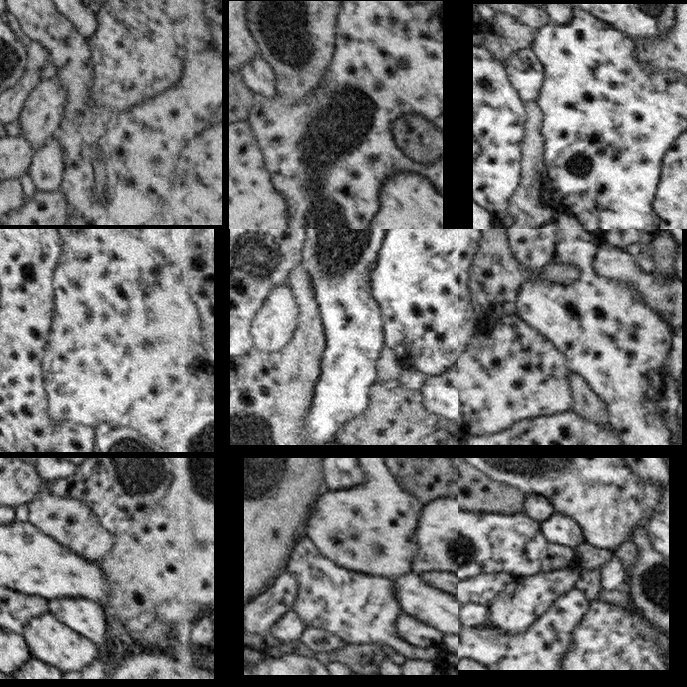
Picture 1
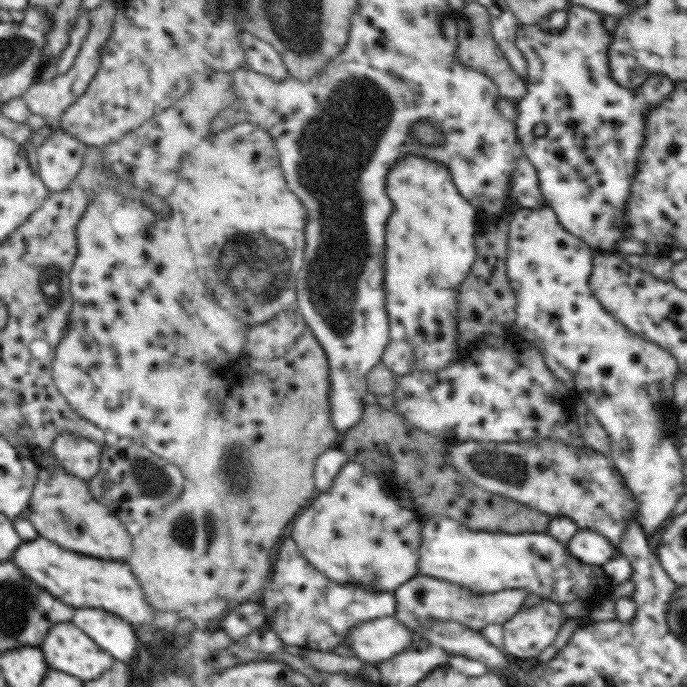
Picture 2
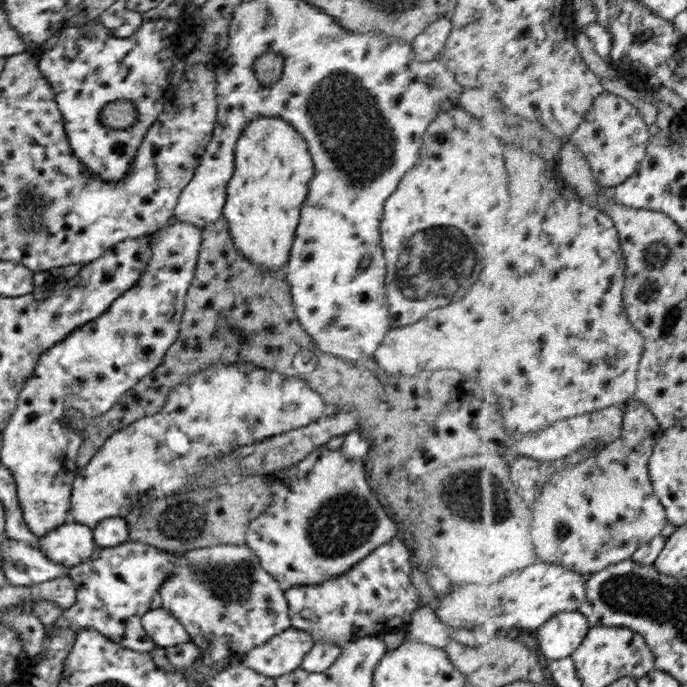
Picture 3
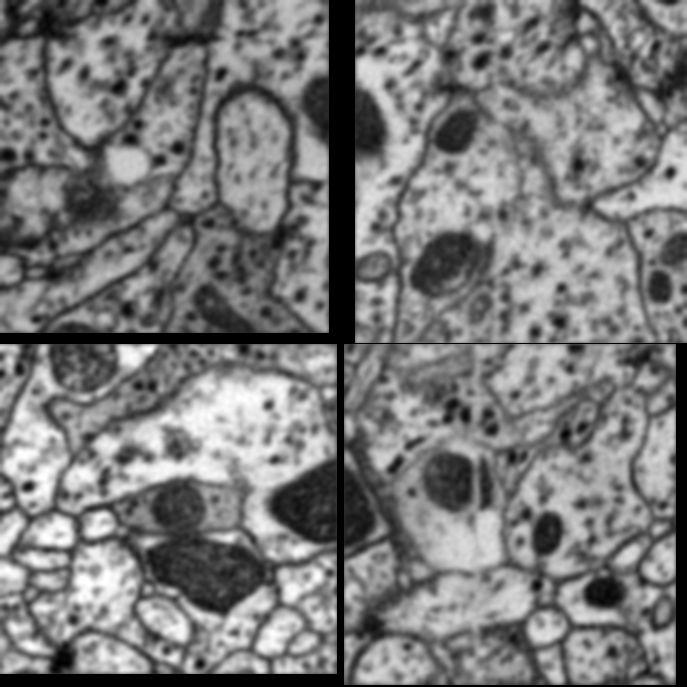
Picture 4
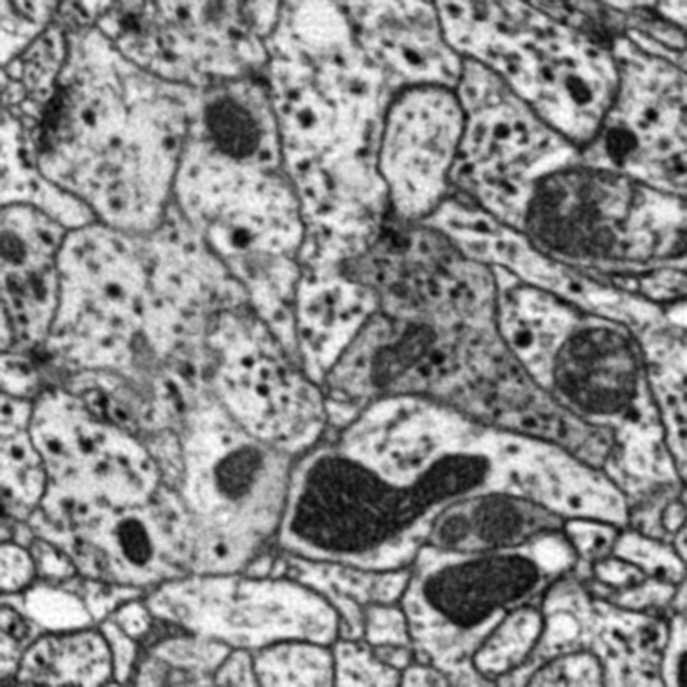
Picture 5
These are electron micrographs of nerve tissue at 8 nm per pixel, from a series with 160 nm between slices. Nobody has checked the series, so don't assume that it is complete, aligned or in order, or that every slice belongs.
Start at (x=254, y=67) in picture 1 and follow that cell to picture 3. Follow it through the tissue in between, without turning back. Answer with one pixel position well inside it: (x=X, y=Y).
(x=426, y=45)

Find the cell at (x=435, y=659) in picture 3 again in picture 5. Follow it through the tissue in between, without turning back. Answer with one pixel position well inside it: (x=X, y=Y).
(x=303, y=673)

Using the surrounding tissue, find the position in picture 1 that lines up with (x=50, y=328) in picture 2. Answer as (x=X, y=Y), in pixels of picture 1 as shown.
(x=35, y=321)

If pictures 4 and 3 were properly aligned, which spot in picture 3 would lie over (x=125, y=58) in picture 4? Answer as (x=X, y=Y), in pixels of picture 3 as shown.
(x=140, y=69)

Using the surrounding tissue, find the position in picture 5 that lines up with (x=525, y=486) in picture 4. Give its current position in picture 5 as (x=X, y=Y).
(x=150, y=488)

